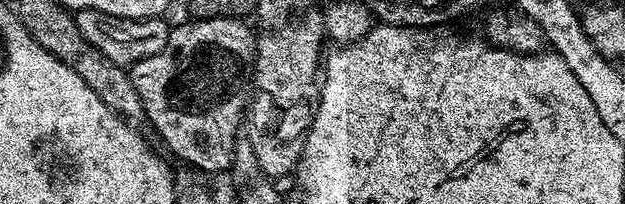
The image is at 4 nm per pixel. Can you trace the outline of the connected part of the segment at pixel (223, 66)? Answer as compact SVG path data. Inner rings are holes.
M195 19L194 21L190 21L191 23L183 23L180 27L177 25L171 27L171 32L169 33L169 41L165 41L165 49L161 49L161 53L153 53L153 57L145 57L141 61L137 61L136 63L130 64L129 74L131 76L131 80L133 81L133 89L137 89L137 97L141 97L141 105L143 106L143 115L145 119L148 119L149 122L155 126L155 131L157 134L163 138L163 143L168 147L169 150L172 151L173 154L176 155L179 159L184 159L185 162L188 163L191 167L196 167L199 171L224 171L226 172L231 165L231 159L235 155L235 140L240 138L241 135L241 124L245 119L245 112L249 107L249 88L253 83L253 72L255 70L255 44L257 42L256 36L253 34L251 36L251 31L246 26L248 25L244 20L241 19Z

